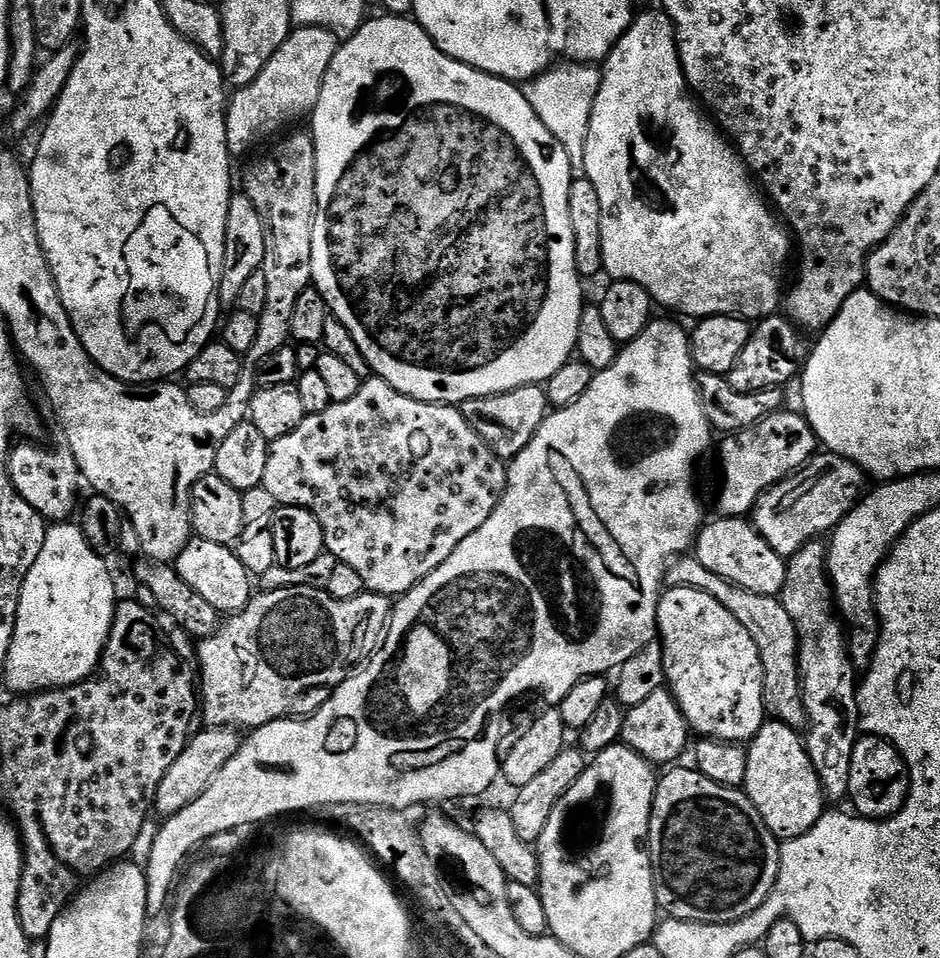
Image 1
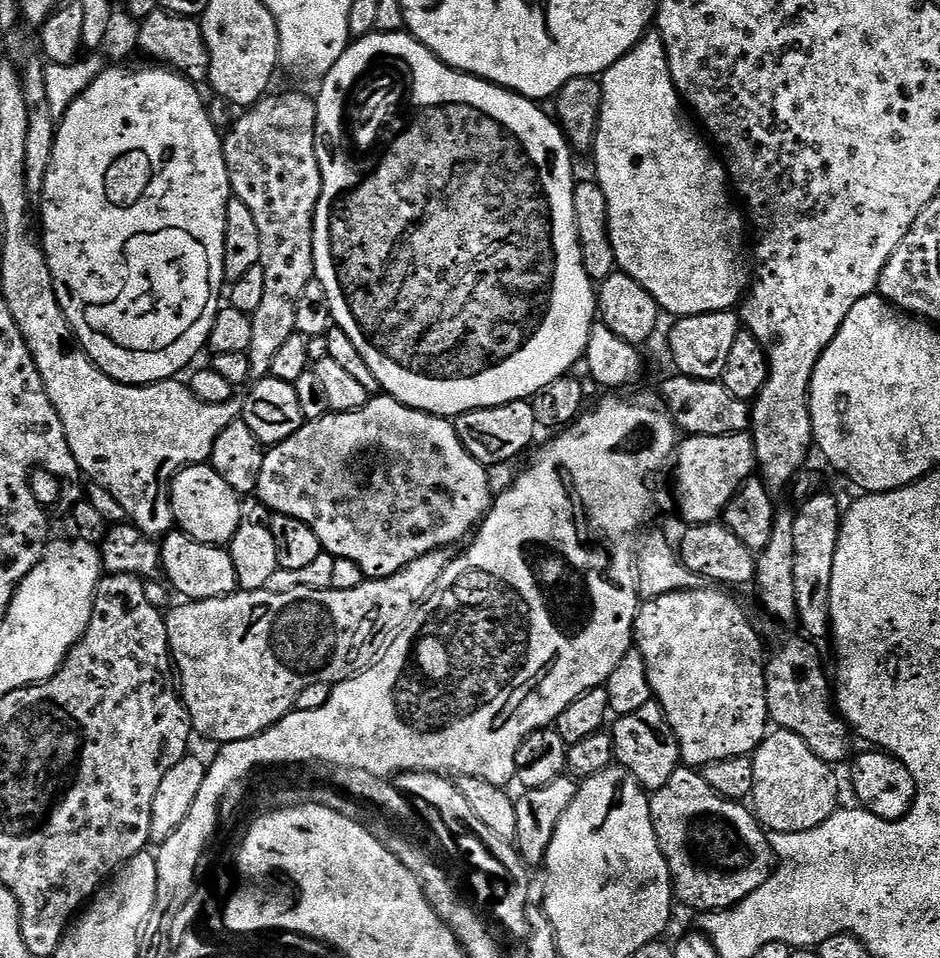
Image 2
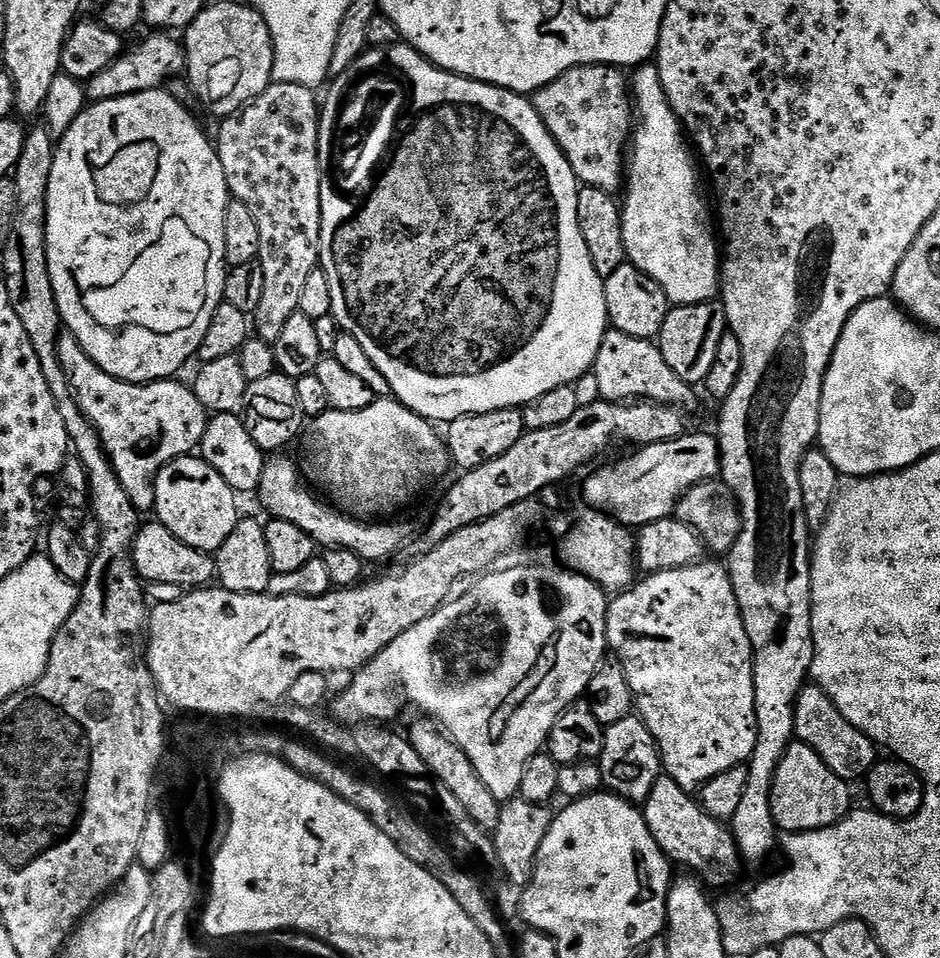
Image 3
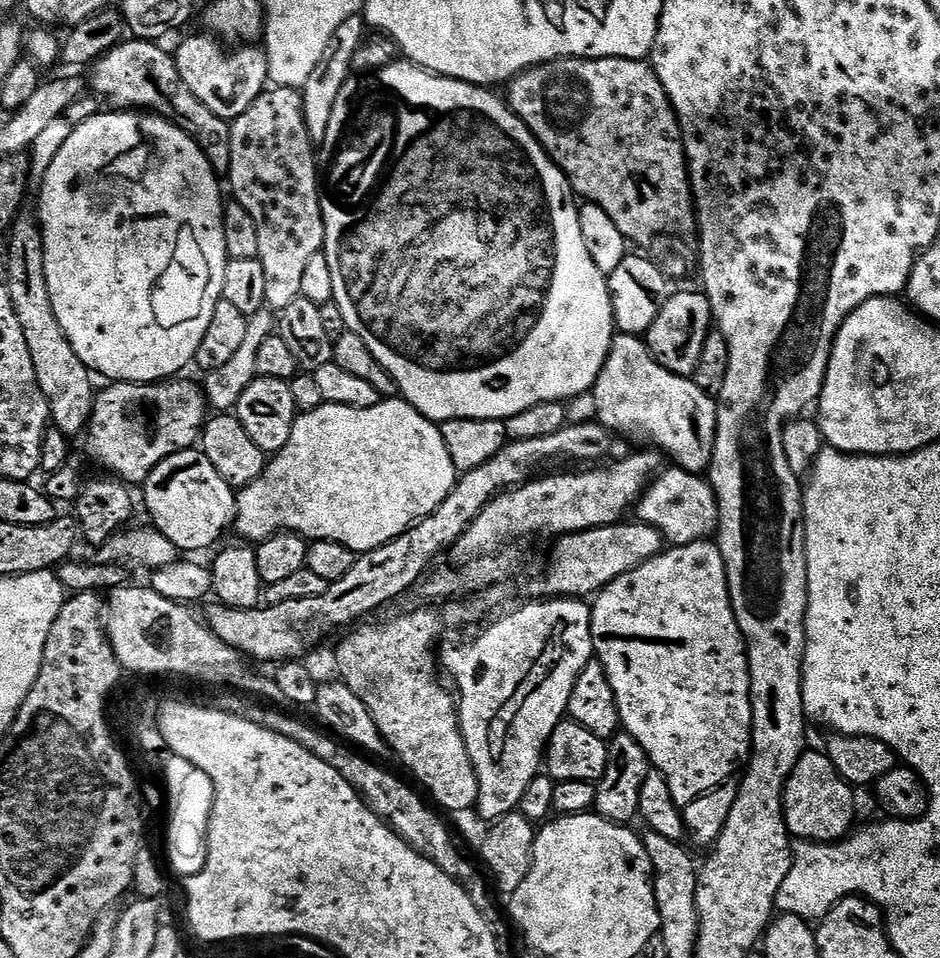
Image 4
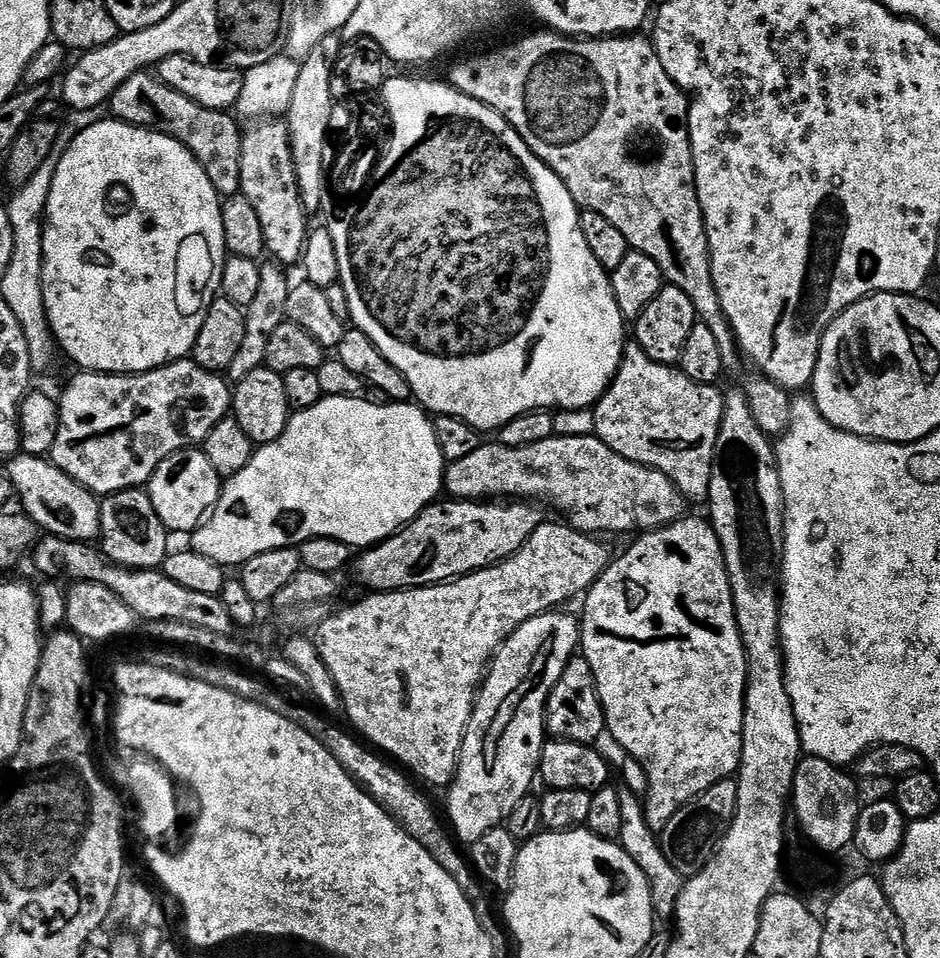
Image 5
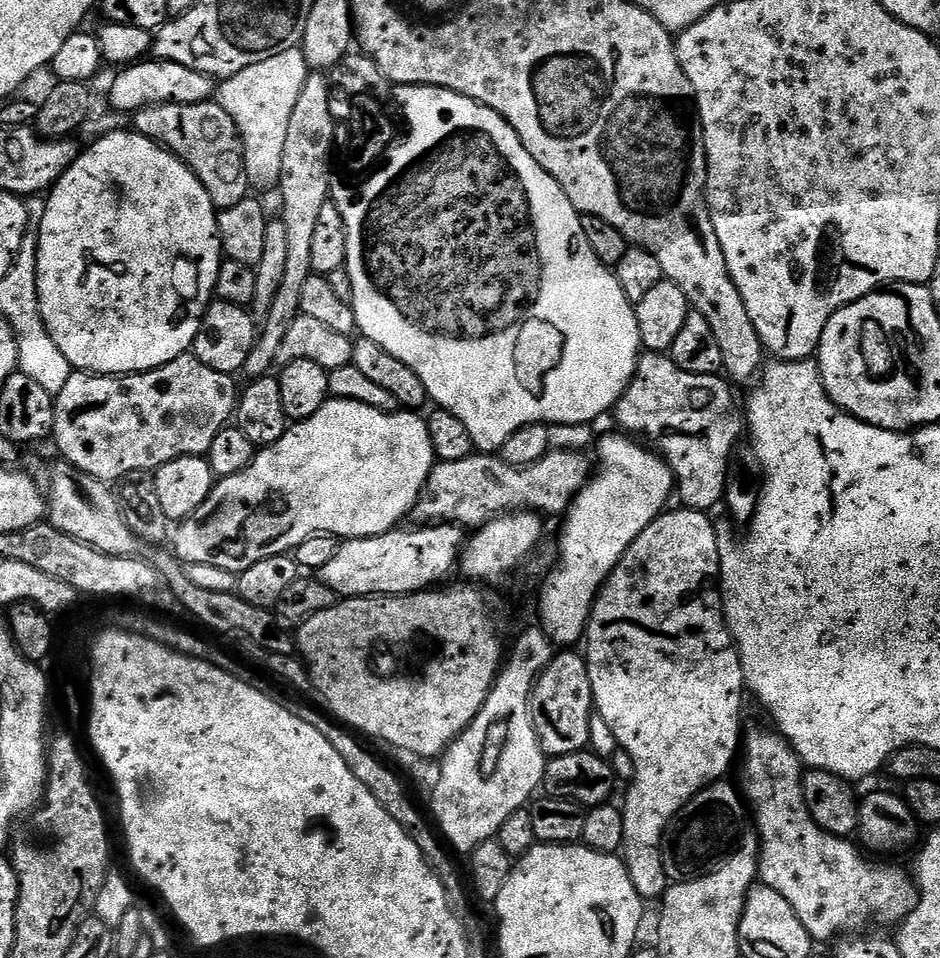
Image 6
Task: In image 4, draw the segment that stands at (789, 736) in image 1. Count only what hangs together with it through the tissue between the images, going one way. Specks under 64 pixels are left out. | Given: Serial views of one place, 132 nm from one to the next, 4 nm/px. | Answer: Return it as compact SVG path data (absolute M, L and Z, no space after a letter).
M805 750L800 753L794 770L784 784L784 821L789 833L797 841L814 840L835 842L843 840L853 831L852 819L856 816L856 800L852 797L853 785L848 784L823 751Z

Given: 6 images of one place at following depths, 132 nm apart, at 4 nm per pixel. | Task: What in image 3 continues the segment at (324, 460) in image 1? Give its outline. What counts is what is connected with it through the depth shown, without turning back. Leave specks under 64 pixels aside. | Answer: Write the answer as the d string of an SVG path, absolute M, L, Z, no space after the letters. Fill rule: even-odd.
M272 454L264 461L262 482L258 489L258 497L264 503L269 517L294 522L310 534L310 538L321 549L341 548L358 554L365 562L371 560L388 560L400 547L407 545L413 539L414 531L408 524L388 524L392 522L368 522L355 516L347 515L335 507L329 506L323 499L315 500L308 491L301 469L291 460L288 454ZM323 502L326 504L324 505ZM328 507L328 508L327 508ZM368 524L368 525L364 525Z

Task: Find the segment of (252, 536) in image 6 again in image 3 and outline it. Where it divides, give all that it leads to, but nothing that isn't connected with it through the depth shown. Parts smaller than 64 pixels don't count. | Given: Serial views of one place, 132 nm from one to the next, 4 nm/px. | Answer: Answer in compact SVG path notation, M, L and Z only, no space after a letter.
M377 398L373 400L370 406L366 406L366 410L358 410L357 412L338 412L329 410L323 412L320 416L315 417L307 425L306 431L303 433L304 440L304 464L302 460L302 475L309 485L324 488L323 495L325 497L332 496L331 503L335 505L339 511L357 518L388 518L391 512L396 512L399 508L404 508L411 502L415 496L420 496L424 492L424 488L431 486L435 480L440 480L447 474L450 469L450 457L448 454L448 446L443 435L440 436L435 432L433 425L424 417L419 416L416 412L411 412L406 405L401 404L395 398Z

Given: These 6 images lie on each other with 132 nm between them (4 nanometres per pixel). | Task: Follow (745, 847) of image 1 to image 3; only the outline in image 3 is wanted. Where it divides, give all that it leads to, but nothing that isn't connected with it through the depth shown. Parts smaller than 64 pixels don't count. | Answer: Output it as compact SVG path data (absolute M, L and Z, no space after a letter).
M667 774L661 775L650 792L650 798L644 801L642 811L646 826L650 826L650 834L654 834L654 842L658 842L673 865L681 864L684 867L681 869L695 874L709 889L724 888L735 882L742 857L731 827L706 814L693 793L682 790L682 786L678 786L678 782L671 780Z

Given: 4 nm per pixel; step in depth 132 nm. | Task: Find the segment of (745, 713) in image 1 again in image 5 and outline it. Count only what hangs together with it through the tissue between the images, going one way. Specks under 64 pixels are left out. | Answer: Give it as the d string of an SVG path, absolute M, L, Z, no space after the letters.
M692 514L685 515L684 519L676 520L672 524L667 524L665 528L656 528L652 532L646 532L635 537L636 540L624 553L617 555L608 568L597 580L592 583L592 587L588 589L583 597L584 616L580 620L580 648L582 655L586 658L586 662L590 662L590 670L594 670L594 682L598 686L598 694L600 701L604 707L604 722L606 725L607 735L613 736L622 747L628 751L627 755L633 760L637 760L642 766L642 770L646 770L646 778L648 779L648 793L642 798L644 802L644 817L650 826L650 830L659 834L666 826L666 822L670 822L670 818L674 818L674 814L678 814L678 810L682 806L686 806L686 802L690 802L699 792L710 790L710 786L714 786L723 780L733 779L740 771L740 759L742 758L742 726L744 725L744 691L748 685L748 655L744 653L744 643L740 637L738 630L738 622L736 621L736 611L734 610L734 598L732 597L732 587L730 586L730 578L728 577L728 568L724 565L724 551L720 545L718 534L712 528L711 523L707 519L699 520Z

